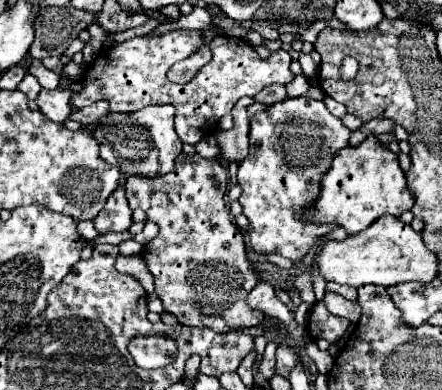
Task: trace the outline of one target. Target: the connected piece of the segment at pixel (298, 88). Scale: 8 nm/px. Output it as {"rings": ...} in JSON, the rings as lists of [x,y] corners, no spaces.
{"rings":[[[296,75],[294,81],[290,85],[286,85],[288,97],[302,97],[302,95],[306,95],[308,89],[310,89],[310,85],[308,85],[306,77],[302,77],[302,75]]]}

